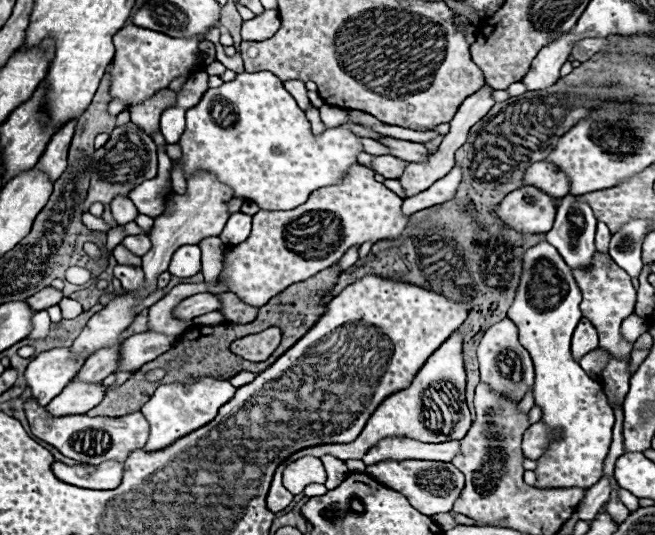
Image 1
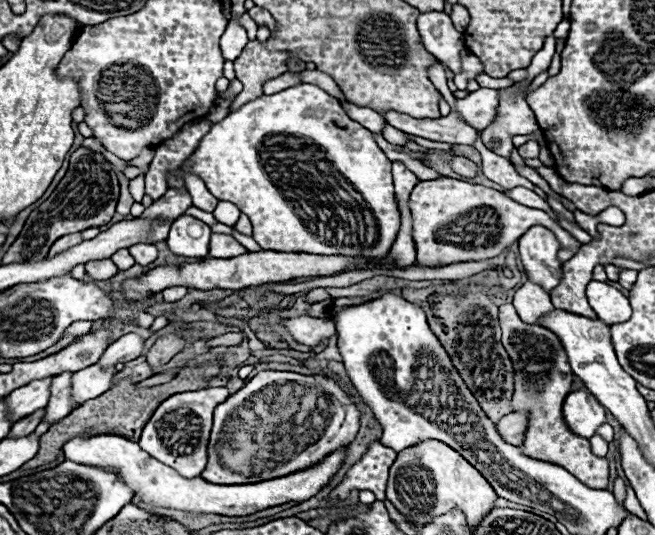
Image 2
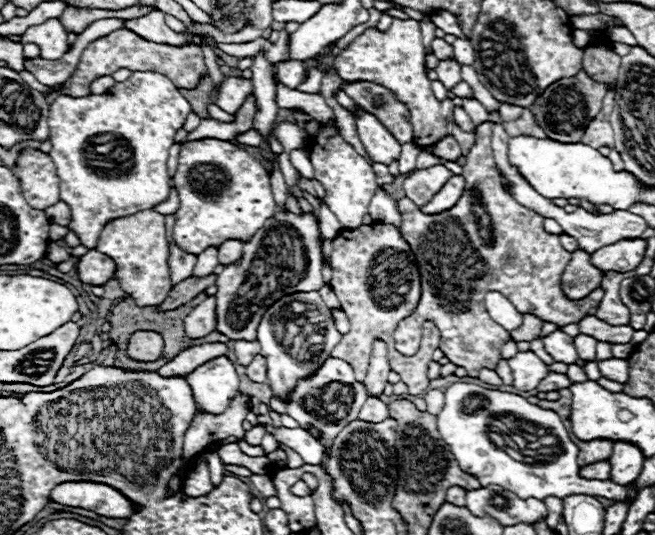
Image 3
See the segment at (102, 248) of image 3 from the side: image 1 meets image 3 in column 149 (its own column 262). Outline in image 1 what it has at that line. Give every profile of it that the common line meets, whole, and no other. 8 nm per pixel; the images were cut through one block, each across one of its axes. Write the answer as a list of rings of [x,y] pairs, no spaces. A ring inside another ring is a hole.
[[[360,164],[350,168],[340,186],[314,190],[302,206],[284,214],[260,210],[252,218],[252,234],[244,242],[226,248],[220,276],[228,292],[254,308],[264,306],[286,286],[330,268],[352,246],[398,240],[410,224],[410,216],[402,214],[402,198],[376,182],[374,172]]]

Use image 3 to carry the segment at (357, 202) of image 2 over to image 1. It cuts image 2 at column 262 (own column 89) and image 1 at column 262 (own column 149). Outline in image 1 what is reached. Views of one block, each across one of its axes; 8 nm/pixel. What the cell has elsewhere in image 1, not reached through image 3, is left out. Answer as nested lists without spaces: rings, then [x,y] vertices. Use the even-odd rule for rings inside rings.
[[[244,72],[244,74],[238,74],[236,80],[232,82],[224,82],[220,88],[210,88],[202,100],[198,102],[198,106],[190,108],[186,112],[186,128],[178,140],[178,146],[182,148],[182,156],[178,158],[178,162],[182,162],[182,174],[184,178],[196,174],[196,172],[208,172],[208,174],[214,174],[218,178],[218,182],[226,184],[230,190],[232,190],[232,196],[234,198],[244,198],[244,200],[250,200],[254,204],[258,204],[262,210],[292,210],[296,206],[302,206],[308,196],[318,190],[318,188],[326,188],[326,186],[336,186],[344,180],[344,176],[348,174],[348,168],[352,164],[358,164],[358,154],[364,152],[364,146],[362,146],[362,138],[356,136],[352,130],[348,128],[326,128],[320,136],[314,136],[312,134],[312,128],[310,128],[310,122],[306,120],[304,116],[304,110],[296,104],[296,100],[284,90],[282,86],[282,80],[278,80],[274,74],[270,72]]]

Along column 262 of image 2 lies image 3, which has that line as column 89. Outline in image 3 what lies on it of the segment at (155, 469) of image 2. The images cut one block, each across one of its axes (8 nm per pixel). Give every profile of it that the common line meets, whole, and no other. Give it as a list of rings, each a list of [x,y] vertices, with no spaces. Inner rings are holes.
[[[64,482],[58,484],[52,494],[52,502],[86,508],[106,518],[130,518],[134,504],[116,488],[100,482]]]

